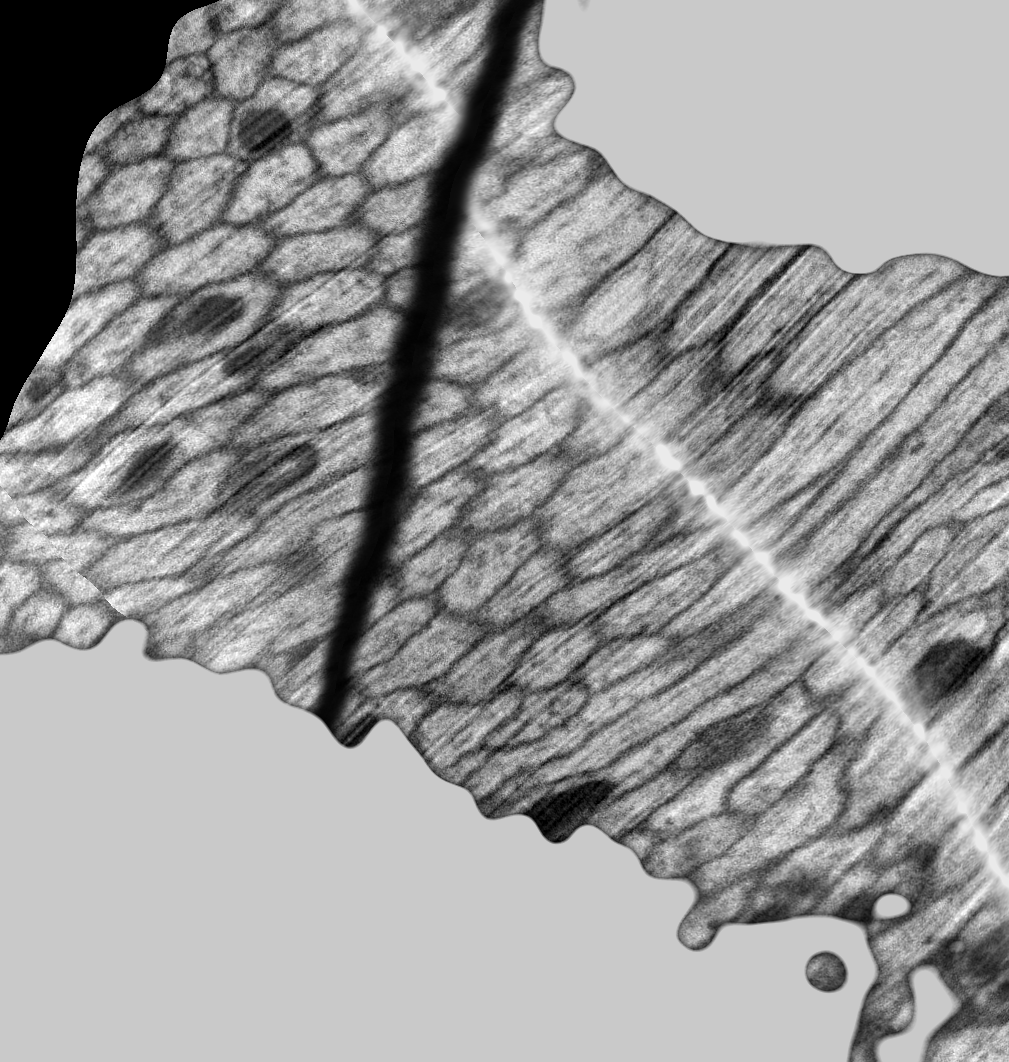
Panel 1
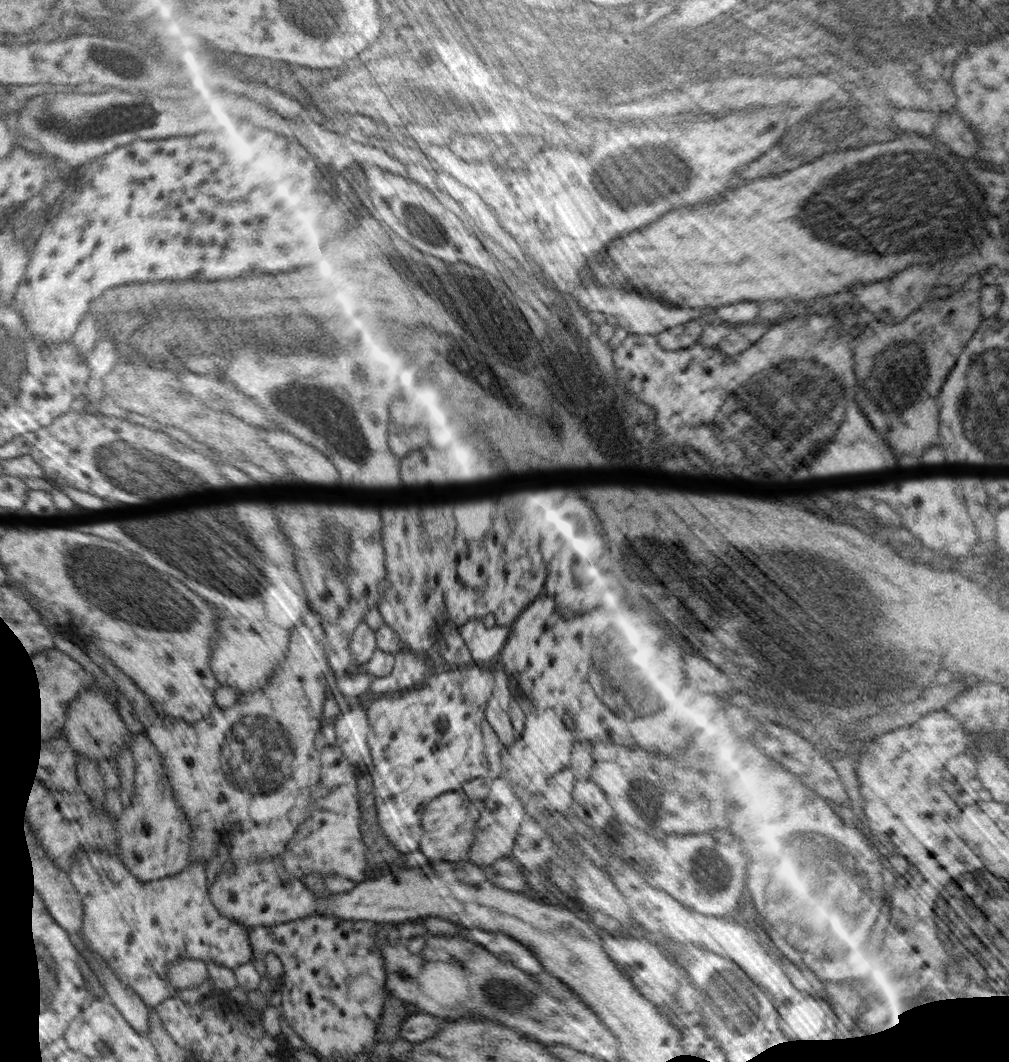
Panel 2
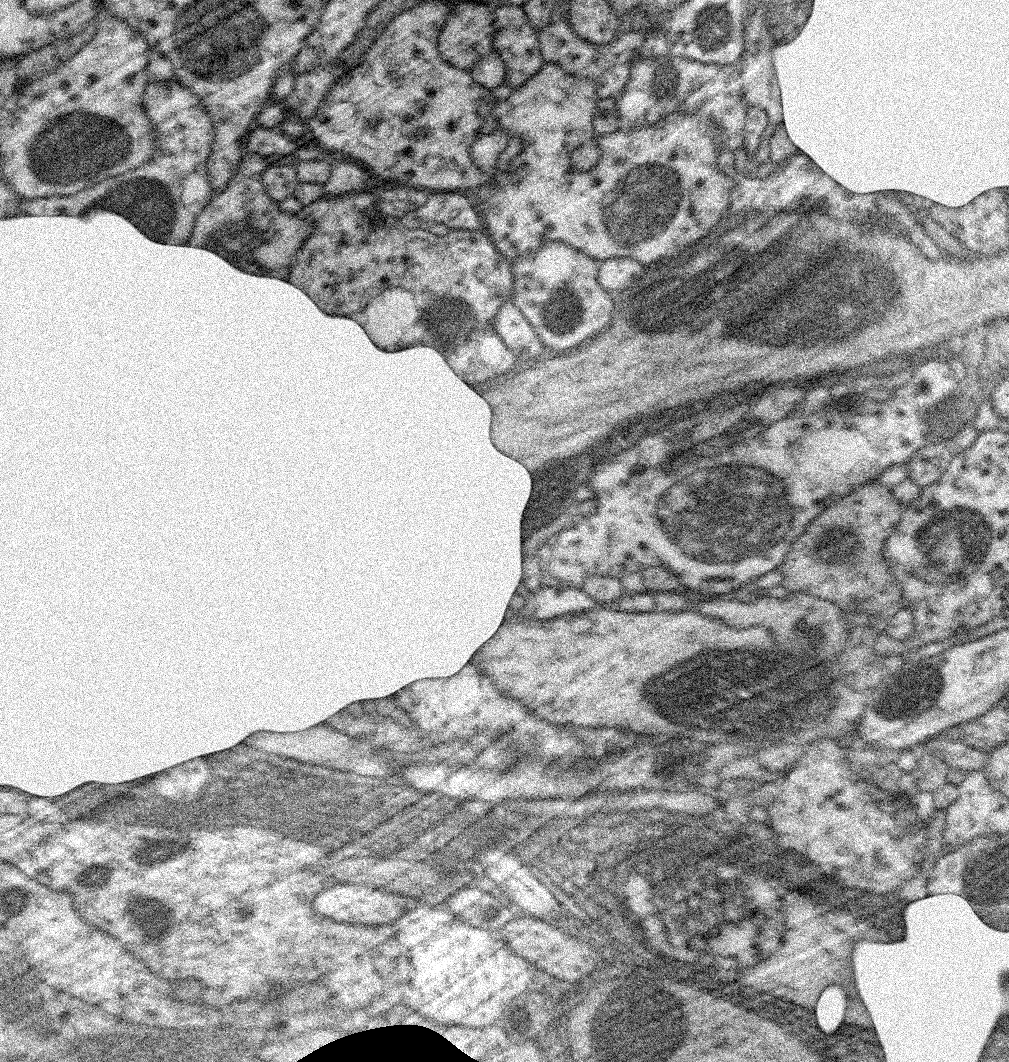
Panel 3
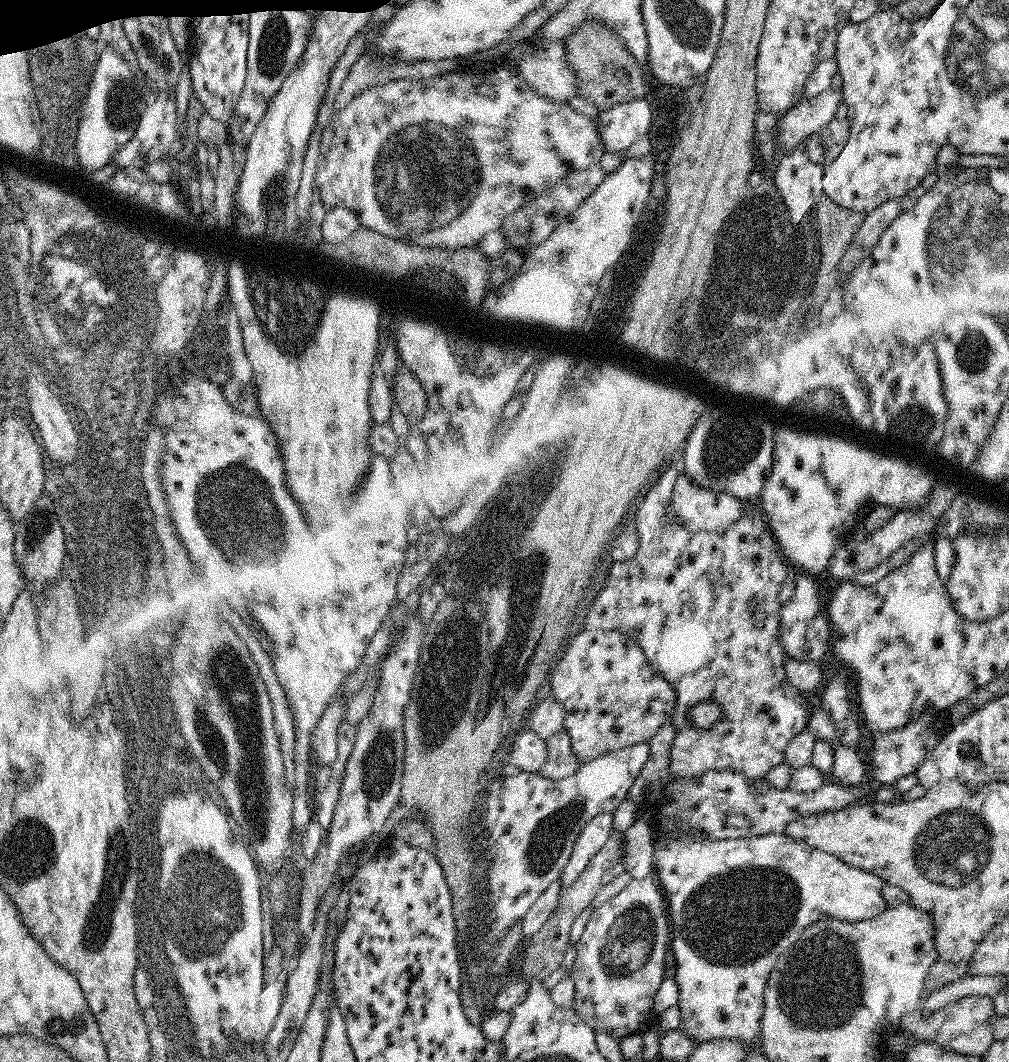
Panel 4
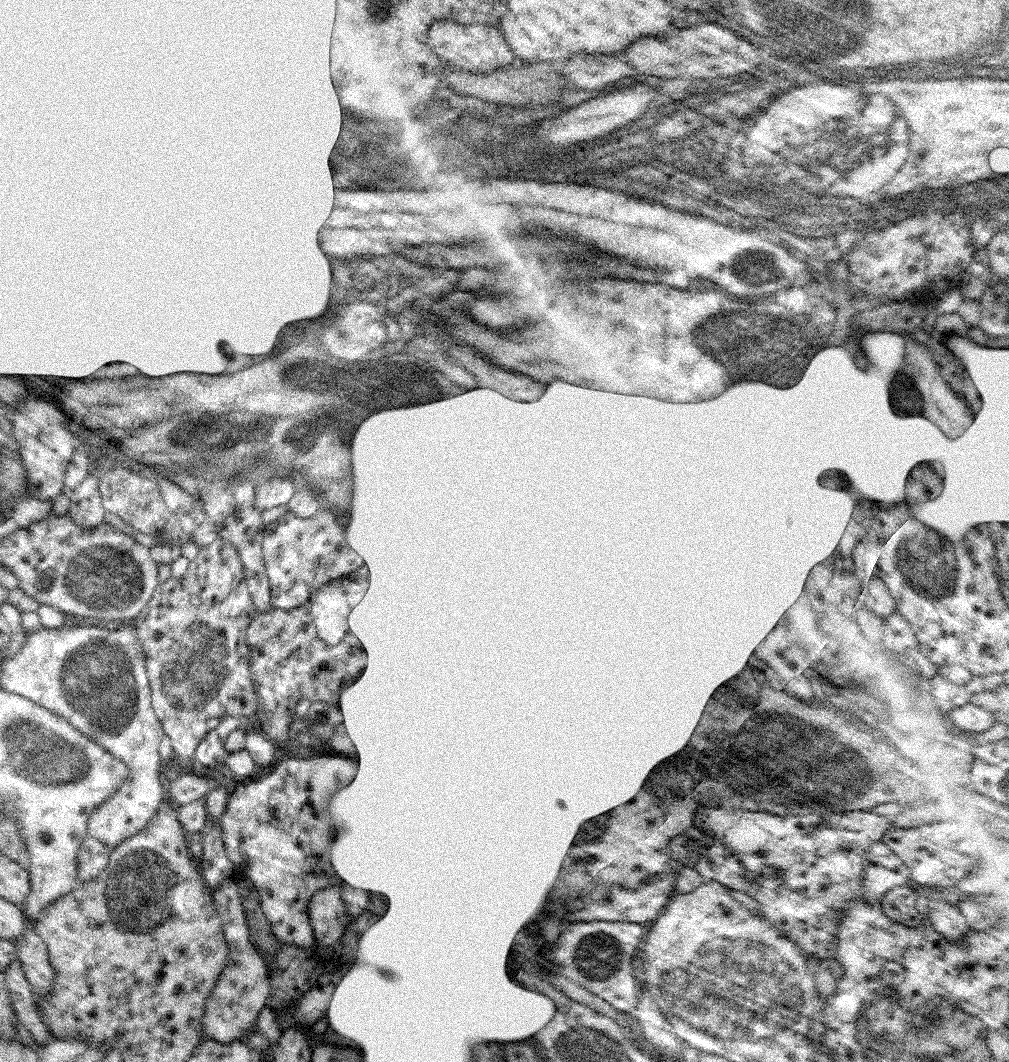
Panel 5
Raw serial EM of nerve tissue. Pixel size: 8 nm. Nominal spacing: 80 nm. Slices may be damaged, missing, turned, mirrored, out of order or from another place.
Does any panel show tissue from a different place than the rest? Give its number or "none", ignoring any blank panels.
1

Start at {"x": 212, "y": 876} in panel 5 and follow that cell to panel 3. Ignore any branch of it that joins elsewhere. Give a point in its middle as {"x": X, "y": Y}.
{"x": 309, "y": 92}

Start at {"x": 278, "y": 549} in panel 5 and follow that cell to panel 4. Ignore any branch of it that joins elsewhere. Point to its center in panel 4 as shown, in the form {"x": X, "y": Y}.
{"x": 612, "y": 703}

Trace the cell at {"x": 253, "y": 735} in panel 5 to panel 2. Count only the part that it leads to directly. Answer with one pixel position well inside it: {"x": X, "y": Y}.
{"x": 406, "y": 671}

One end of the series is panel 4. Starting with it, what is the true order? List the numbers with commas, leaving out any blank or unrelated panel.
4, 2, 3, 5

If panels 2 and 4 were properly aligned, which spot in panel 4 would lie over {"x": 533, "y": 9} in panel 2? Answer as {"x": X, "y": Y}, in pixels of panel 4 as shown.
{"x": 85, "y": 601}

